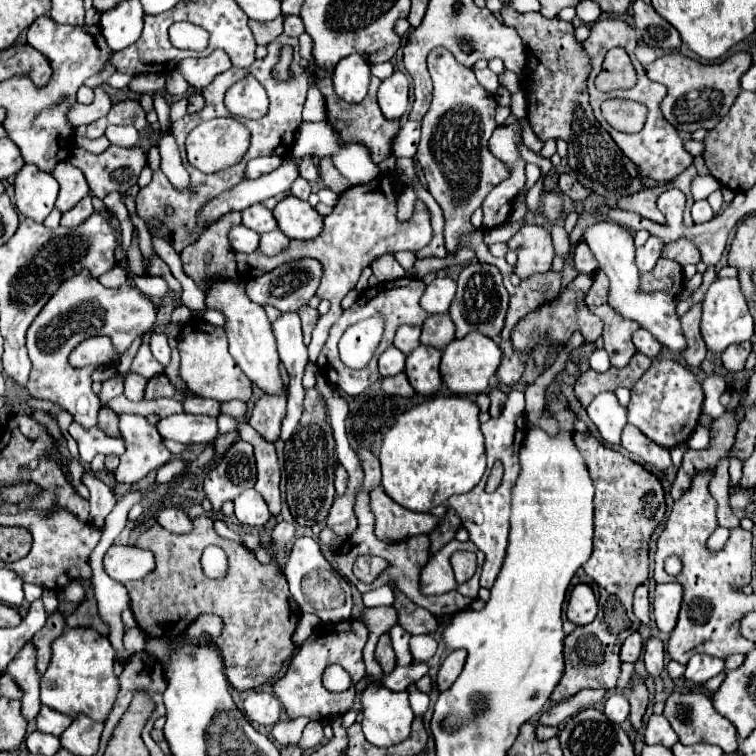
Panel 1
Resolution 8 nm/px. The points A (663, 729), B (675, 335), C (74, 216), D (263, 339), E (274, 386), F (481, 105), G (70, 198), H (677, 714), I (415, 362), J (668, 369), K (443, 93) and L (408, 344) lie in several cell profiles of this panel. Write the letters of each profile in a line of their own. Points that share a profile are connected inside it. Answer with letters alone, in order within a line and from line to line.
A
B
C
D E
F K
G
H
I
J
L

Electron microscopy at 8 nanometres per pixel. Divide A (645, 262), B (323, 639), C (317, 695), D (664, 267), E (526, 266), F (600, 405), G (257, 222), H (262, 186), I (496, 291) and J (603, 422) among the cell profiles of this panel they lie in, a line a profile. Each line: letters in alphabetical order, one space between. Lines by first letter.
A
B C
D
E
F J
G
H
I

